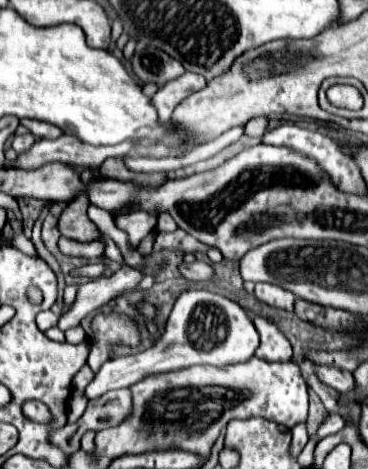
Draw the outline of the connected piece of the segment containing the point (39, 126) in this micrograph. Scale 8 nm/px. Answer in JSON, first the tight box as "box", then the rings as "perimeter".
{"box":[21,119,61,139],"perimeter":[[[21,119],[21,125],[27,127],[35,137],[47,137],[47,139],[55,139],[61,137],[61,129],[55,129],[55,125],[45,123],[45,121],[37,121],[37,119]]]}

